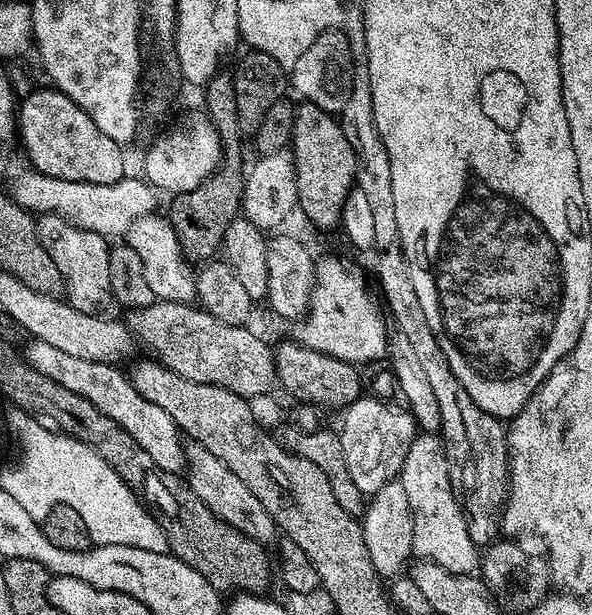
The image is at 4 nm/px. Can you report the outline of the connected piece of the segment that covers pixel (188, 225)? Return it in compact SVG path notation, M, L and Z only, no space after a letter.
M219 71L204 86L206 106L204 112L222 140L222 164L200 187L192 191L173 194L168 212L170 226L176 231L176 239L180 239L180 247L191 263L205 263L215 256L214 253L223 248L222 240L226 228L234 220L242 204L242 186L244 184L244 165L242 169L242 141L244 135L238 126L236 115L236 91L234 79L229 72Z

